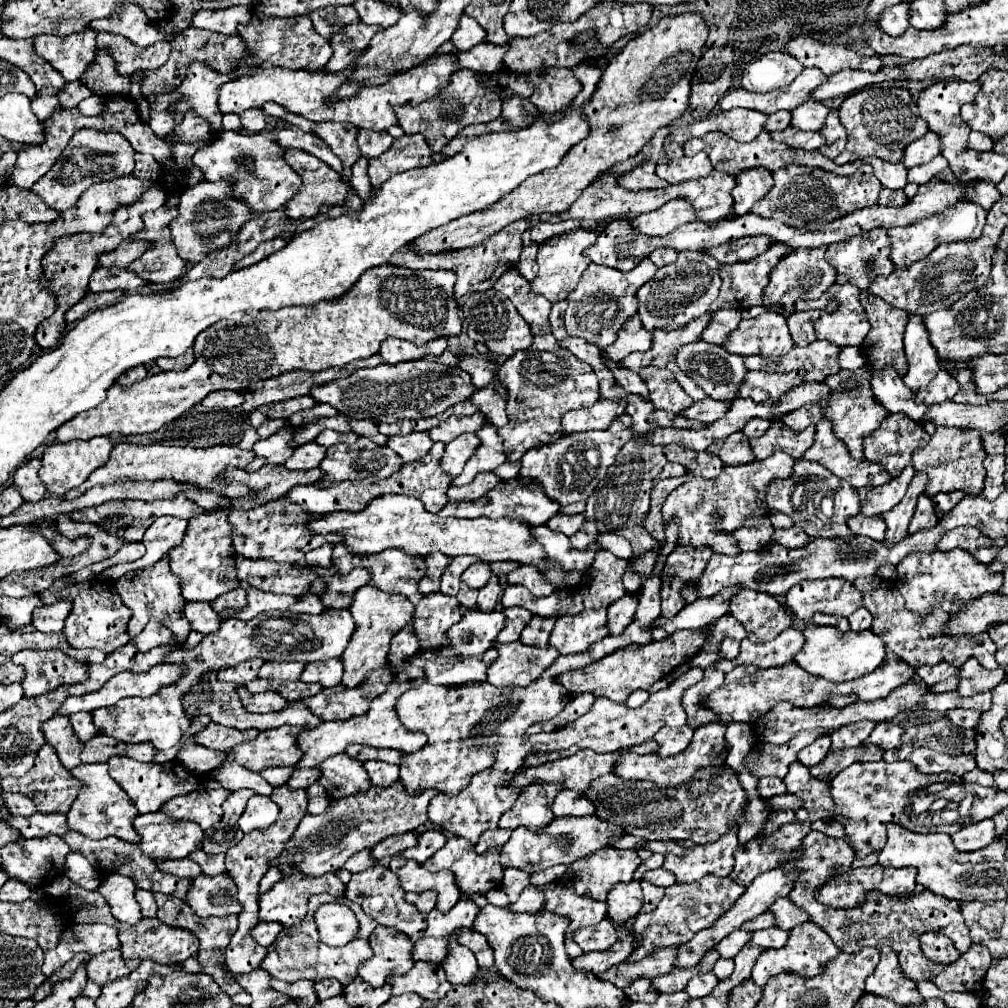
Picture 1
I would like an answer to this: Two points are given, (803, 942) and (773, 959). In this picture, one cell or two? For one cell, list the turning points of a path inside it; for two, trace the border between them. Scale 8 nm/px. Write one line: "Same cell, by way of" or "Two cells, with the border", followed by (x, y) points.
Same cell, by way of (791, 956)

